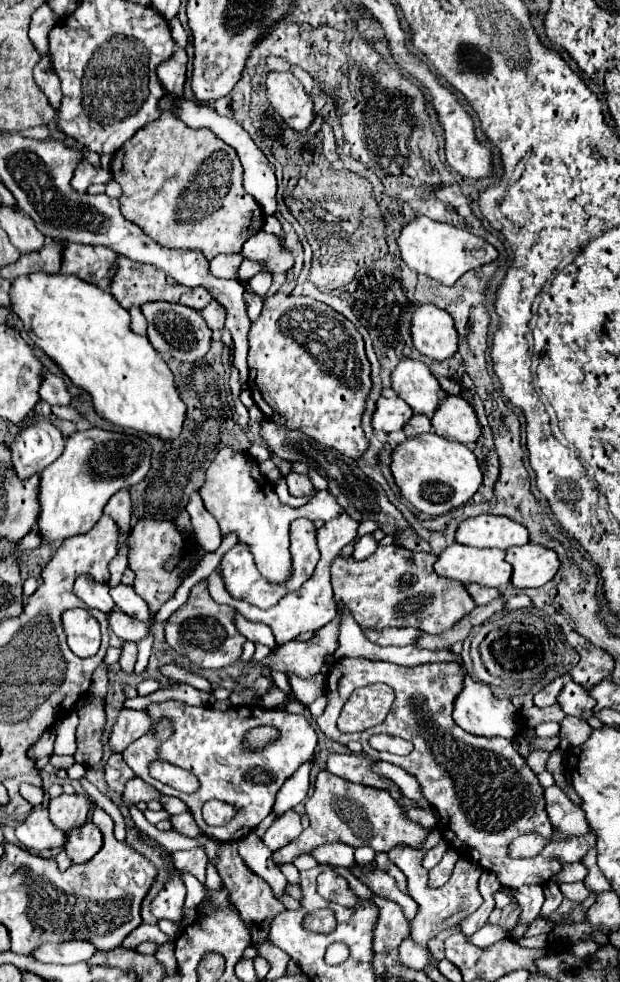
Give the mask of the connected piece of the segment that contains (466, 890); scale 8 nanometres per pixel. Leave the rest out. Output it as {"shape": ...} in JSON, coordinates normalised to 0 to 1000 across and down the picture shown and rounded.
{"shape":[[[639,862],[639,866],[626,868],[626,874],[632,880],[639,880],[658,894],[658,910],[665,912],[665,916],[674,921],[674,929],[671,935],[665,937],[665,957],[687,963],[687,959],[703,953],[706,949],[735,943],[745,935],[758,933],[774,921],[774,908],[771,906],[773,893],[779,886],[768,878],[761,878],[758,874],[744,872],[737,877],[726,896],[713,902],[713,904],[697,904],[690,902],[690,886],[681,882],[681,874],[687,870],[687,864],[668,866],[668,864],[655,864],[655,862]]]}

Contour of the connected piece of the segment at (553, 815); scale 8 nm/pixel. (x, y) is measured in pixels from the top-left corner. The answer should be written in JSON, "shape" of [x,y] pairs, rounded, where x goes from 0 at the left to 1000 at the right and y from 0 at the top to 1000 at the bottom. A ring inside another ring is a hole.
{"shape":[[[900,800],[881,802],[877,813],[881,813],[884,833],[897,845],[894,853],[935,851],[935,849],[948,847],[948,837],[942,833],[942,825],[926,821],[919,817],[919,813]]]}

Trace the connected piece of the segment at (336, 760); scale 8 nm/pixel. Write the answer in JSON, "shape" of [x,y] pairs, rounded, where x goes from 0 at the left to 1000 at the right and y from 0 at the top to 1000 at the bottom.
{"shape":[[[532,768],[529,770],[529,784],[535,788],[545,788],[545,790],[555,790],[568,796],[581,796],[581,798],[590,798],[590,800],[613,800],[613,802],[626,802],[632,807],[632,811],[639,815],[645,815],[645,804],[642,800],[619,792],[619,790],[610,790],[606,786],[597,784],[597,772],[594,770],[574,770],[574,768]]]}

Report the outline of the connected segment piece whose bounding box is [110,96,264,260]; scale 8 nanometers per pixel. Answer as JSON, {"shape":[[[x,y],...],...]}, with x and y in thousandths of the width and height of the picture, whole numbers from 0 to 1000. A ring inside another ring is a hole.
{"shape":[[[271,100],[271,108],[255,122],[226,130],[177,165],[181,181],[197,189],[194,214],[203,224],[239,236],[242,242],[271,253],[319,253],[335,265],[352,259],[384,259],[390,248],[426,230],[426,218],[413,204],[390,191],[390,167],[381,153],[358,145],[332,130],[306,130],[284,118],[284,100]]]}

